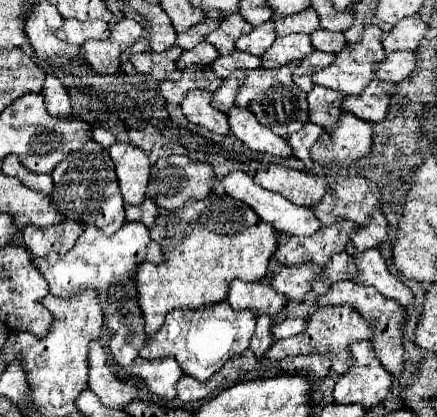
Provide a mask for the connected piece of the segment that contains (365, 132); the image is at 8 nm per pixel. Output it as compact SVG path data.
M343 113L341 121L327 127L321 141L313 147L313 161L319 167L337 169L349 167L353 161L363 159L373 147L373 127L353 113Z

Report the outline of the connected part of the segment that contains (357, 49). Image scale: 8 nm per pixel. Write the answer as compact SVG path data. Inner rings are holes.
M367 25L365 31L363 31L363 39L361 43L355 43L355 45L347 45L335 59L333 65L325 67L325 69L319 69L315 75L313 75L313 83L317 85L323 85L327 89L333 89L333 91L339 91L339 93L345 93L345 95L361 95L369 81L375 79L375 71L379 67L379 63L385 59L385 49L381 45L383 41L383 31L377 27L377 25Z

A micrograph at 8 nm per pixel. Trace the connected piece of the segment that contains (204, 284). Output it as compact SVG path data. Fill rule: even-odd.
M215 193L205 201L189 201L179 211L159 215L151 227L151 237L165 251L165 263L143 263L137 267L139 305L147 321L147 335L157 333L165 315L173 309L195 309L225 301L233 279L247 283L261 281L267 275L269 259L277 251L273 225L263 223L249 205Z

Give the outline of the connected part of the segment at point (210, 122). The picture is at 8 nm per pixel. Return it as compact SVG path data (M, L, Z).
M197 89L185 97L185 101L181 103L181 109L191 123L205 127L217 135L229 135L231 129L227 123L227 115L221 113L219 109L215 109L211 105L211 99L213 99L213 95L209 91Z

